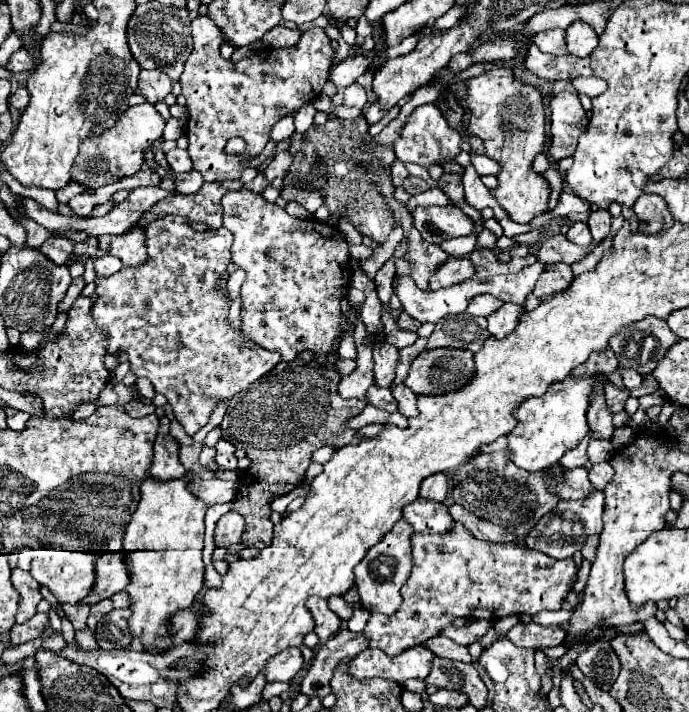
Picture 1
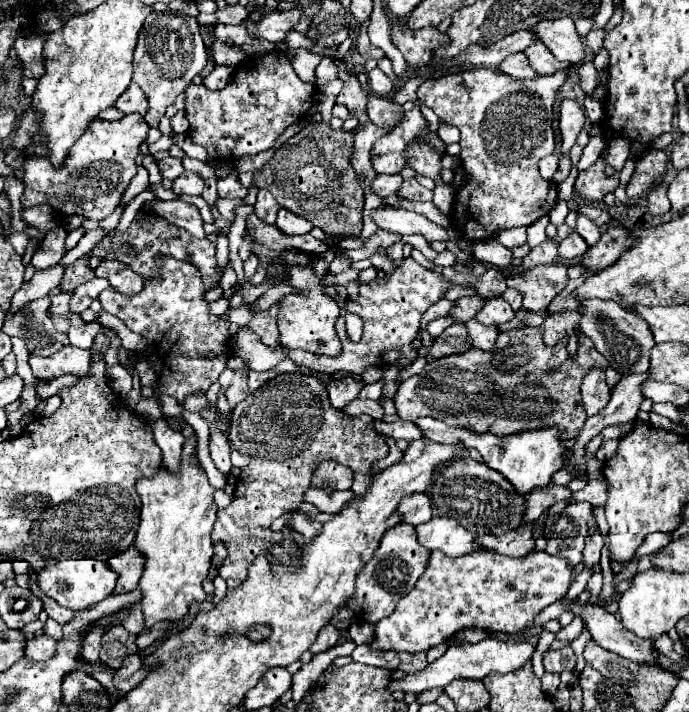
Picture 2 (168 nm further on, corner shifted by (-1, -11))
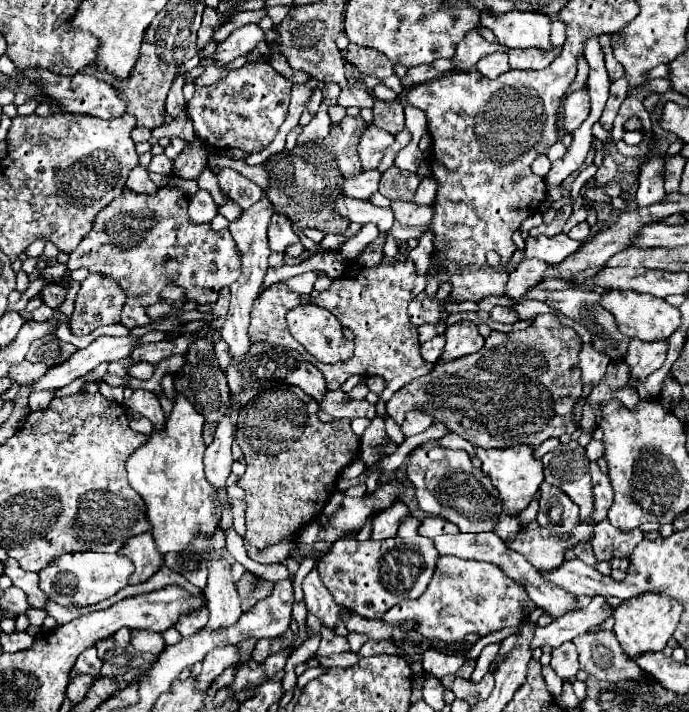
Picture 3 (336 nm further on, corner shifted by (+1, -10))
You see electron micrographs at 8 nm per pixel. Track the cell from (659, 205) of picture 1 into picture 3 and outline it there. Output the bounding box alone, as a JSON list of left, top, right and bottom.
[636,155,666,207]

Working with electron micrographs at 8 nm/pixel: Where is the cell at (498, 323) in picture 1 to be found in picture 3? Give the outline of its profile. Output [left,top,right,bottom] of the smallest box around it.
[438,321,484,363]

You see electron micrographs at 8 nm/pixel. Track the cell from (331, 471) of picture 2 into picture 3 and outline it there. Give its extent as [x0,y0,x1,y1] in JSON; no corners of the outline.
[341,458,364,479]

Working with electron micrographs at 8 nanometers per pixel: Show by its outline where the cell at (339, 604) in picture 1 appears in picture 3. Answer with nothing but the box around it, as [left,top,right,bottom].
[302,569,340,629]

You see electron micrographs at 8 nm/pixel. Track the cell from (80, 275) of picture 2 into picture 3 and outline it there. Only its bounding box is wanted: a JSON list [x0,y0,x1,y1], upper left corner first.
[40,283,66,309]

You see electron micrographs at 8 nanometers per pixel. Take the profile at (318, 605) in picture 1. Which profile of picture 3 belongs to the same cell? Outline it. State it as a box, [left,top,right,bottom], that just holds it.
[318,627,350,655]

